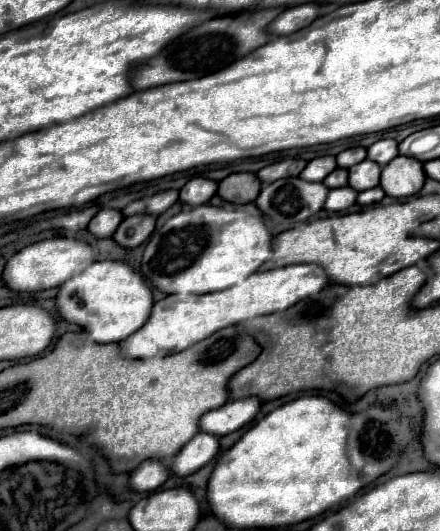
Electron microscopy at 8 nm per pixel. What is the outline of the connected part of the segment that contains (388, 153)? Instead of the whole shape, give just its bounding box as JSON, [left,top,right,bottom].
[368,140,398,166]

